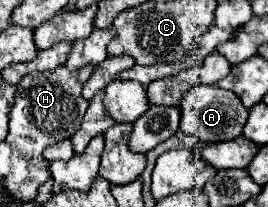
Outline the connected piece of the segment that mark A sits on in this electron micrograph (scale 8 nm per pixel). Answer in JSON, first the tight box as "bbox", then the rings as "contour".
{"bbox":[180,85,248,143],"contour":[[[196,85],[184,101],[180,103],[182,109],[182,119],[180,119],[180,131],[186,135],[194,135],[204,143],[216,143],[214,139],[228,141],[236,139],[242,135],[242,129],[248,119],[248,109],[240,103],[240,99],[232,93],[224,93],[222,97],[212,97],[212,87],[210,85]]]}

